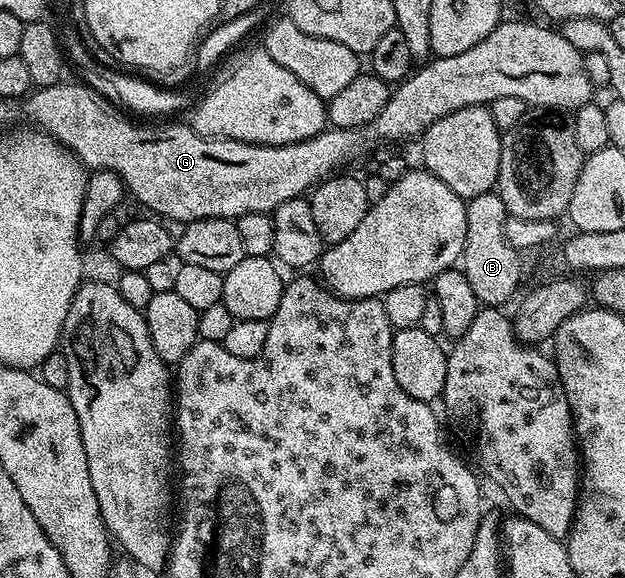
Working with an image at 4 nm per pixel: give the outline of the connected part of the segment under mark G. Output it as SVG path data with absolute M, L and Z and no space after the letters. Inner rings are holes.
M503 19L498 25L494 27L494 32L488 34L486 40L476 42L476 46L472 46L472 50L464 50L464 54L456 54L455 56L440 56L431 58L421 66L415 67L410 75L405 80L401 81L391 91L388 102L384 106L384 110L380 110L380 114L376 114L376 118L372 118L372 122L368 122L362 128L332 128L327 127L320 134L316 134L312 138L308 138L304 142L296 142L295 144L285 144L284 146L268 146L267 144L249 144L248 142L240 142L239 140L223 140L213 136L201 136L194 131L193 127L182 124L166 124L163 128L141 128L138 124L133 124L130 120L125 120L121 116L123 113L119 111L113 103L102 105L98 101L98 96L90 88L85 88L82 84L66 84L67 82L59 82L52 85L51 88L38 88L29 93L26 104L26 116L31 120L31 125L37 126L46 135L51 136L53 140L57 140L63 148L69 148L70 153L77 160L81 160L86 165L87 169L93 170L95 168L103 168L109 172L115 172L121 178L123 184L126 185L126 191L131 197L135 196L140 203L146 208L151 208L153 215L158 218L165 218L170 220L182 220L181 222L189 222L192 220L203 220L204 218L224 218L225 220L237 221L239 216L244 214L256 214L257 212L264 212L267 214L273 213L274 209L279 208L284 202L289 200L297 200L305 197L315 186L322 183L323 180L335 175L346 164L346 159L349 156L357 154L361 148L370 148L373 144L394 144L397 140L410 140L421 137L428 126L432 126L432 122L436 122L440 118L444 118L444 114L452 114L452 110L464 110L464 106L476 106L477 104L485 104L489 106L496 98L520 98L528 106L536 107L538 110L558 110L554 108L567 108L573 110L591 103L592 96L590 91L595 91L596 86L588 78L588 72L584 70L584 53L576 46L572 46L572 42L568 42L568 38L564 38L561 31L552 29L545 23L537 22L538 24L529 24L526 20L509 20Z

